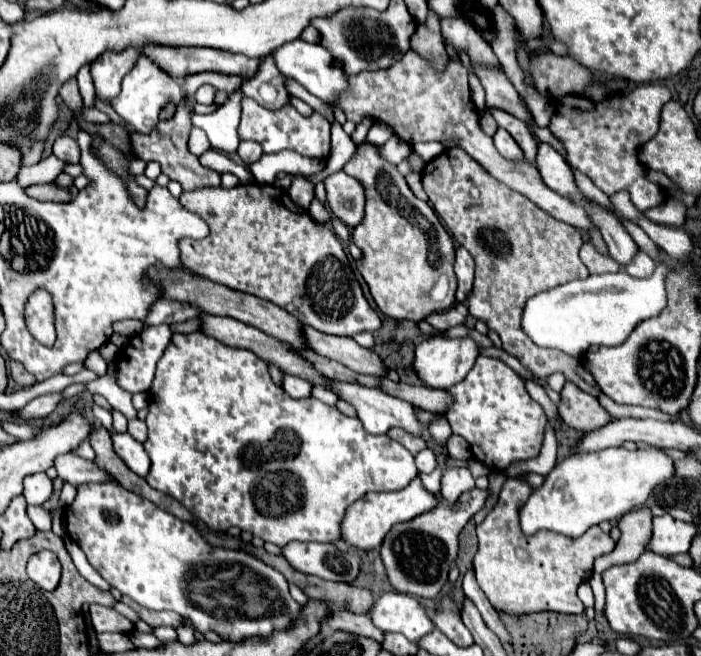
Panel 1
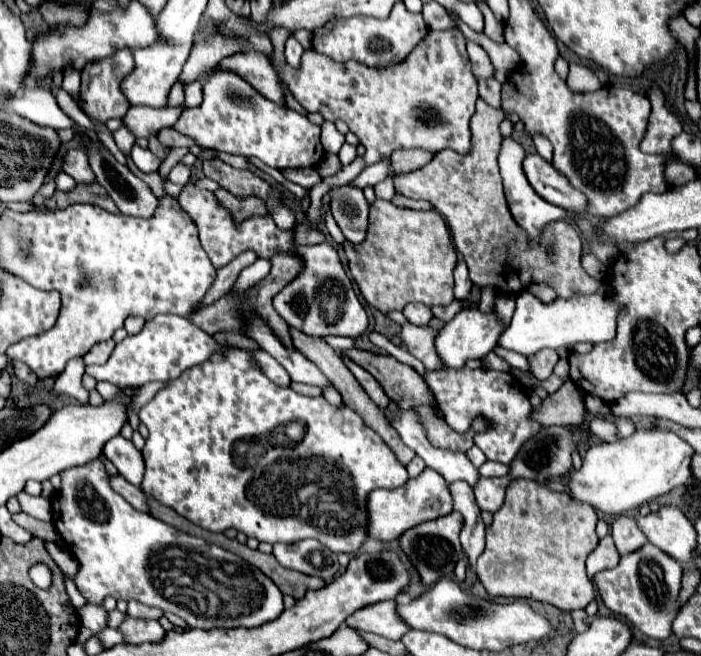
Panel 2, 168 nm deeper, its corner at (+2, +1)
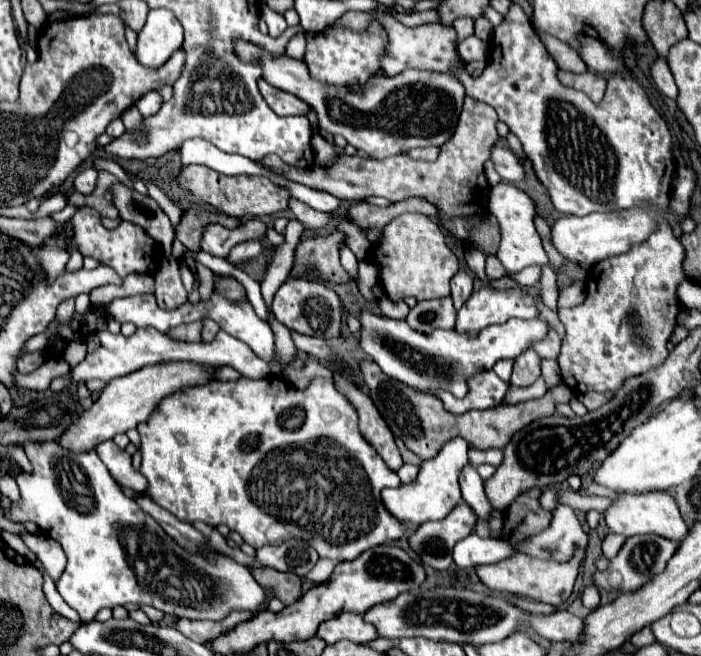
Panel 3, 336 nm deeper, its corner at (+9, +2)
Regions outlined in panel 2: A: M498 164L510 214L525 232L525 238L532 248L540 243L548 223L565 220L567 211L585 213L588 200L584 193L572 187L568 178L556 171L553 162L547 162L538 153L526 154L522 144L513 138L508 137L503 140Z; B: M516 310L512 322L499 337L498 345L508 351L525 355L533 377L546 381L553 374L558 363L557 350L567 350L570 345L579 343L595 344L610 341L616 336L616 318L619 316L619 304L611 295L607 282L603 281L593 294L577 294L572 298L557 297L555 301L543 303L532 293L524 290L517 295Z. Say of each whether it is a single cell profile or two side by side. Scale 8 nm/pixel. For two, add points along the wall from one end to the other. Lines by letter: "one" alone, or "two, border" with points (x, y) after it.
A: two, border (526, 154), (521, 160), (521, 168), (528, 184), (542, 198), (567, 210)
B: two, border (556, 350), (548, 347), (542, 348), (527, 357)

